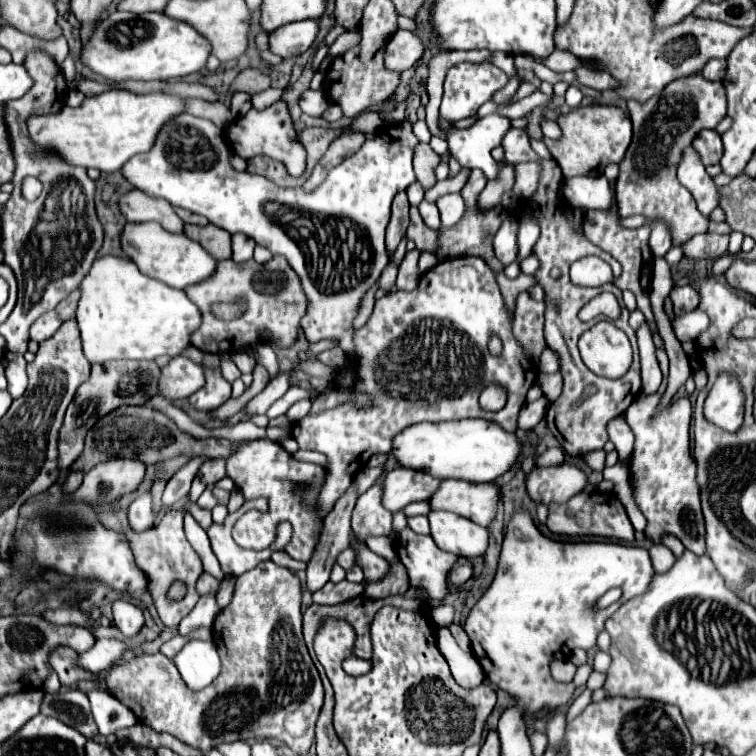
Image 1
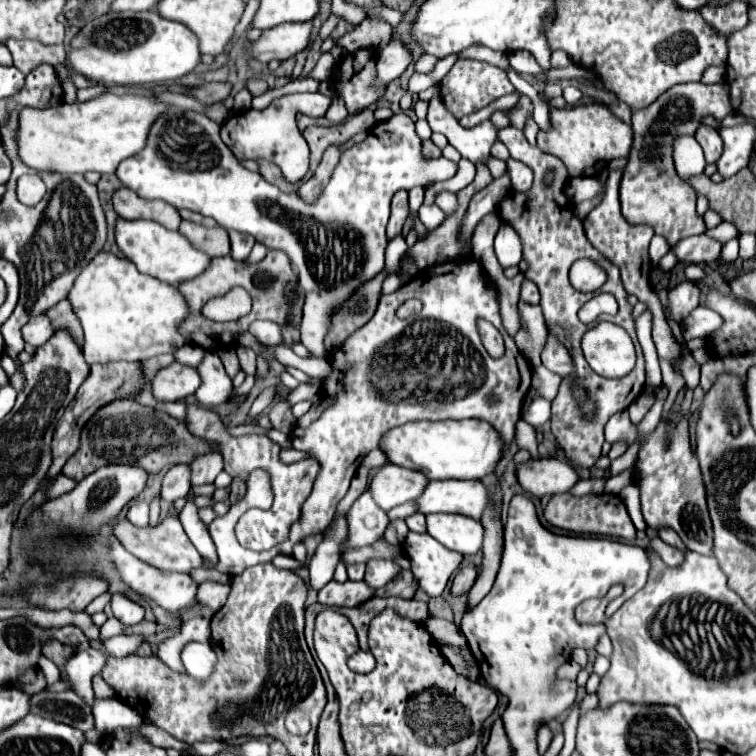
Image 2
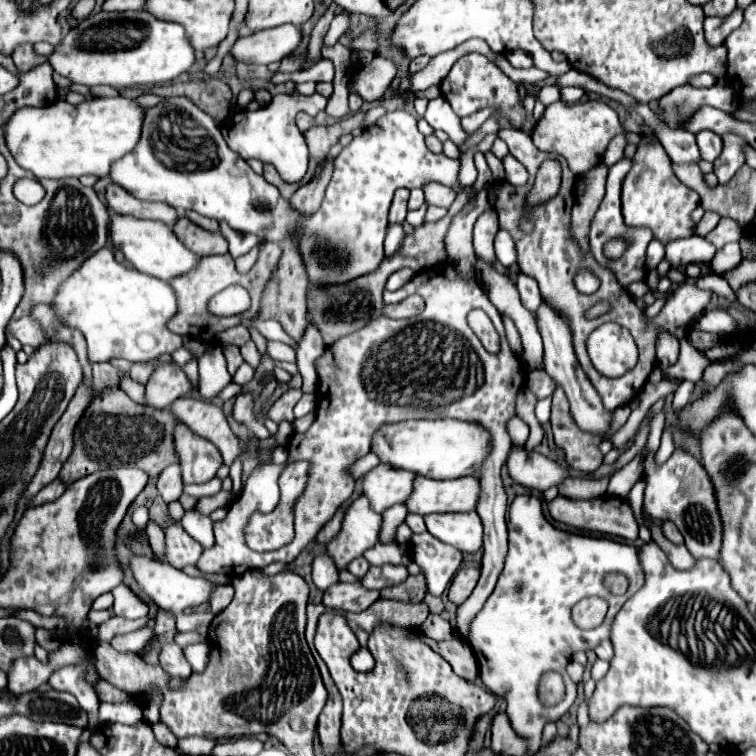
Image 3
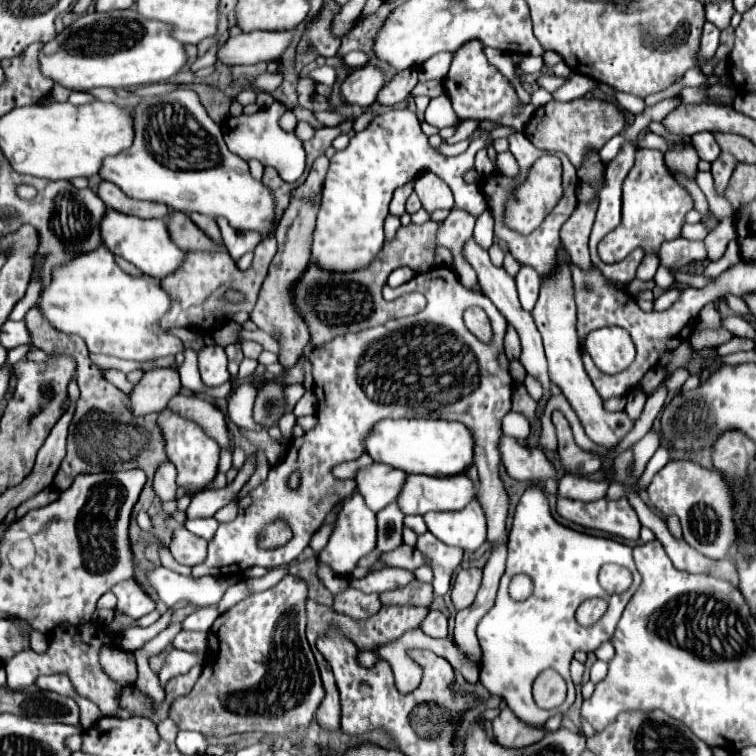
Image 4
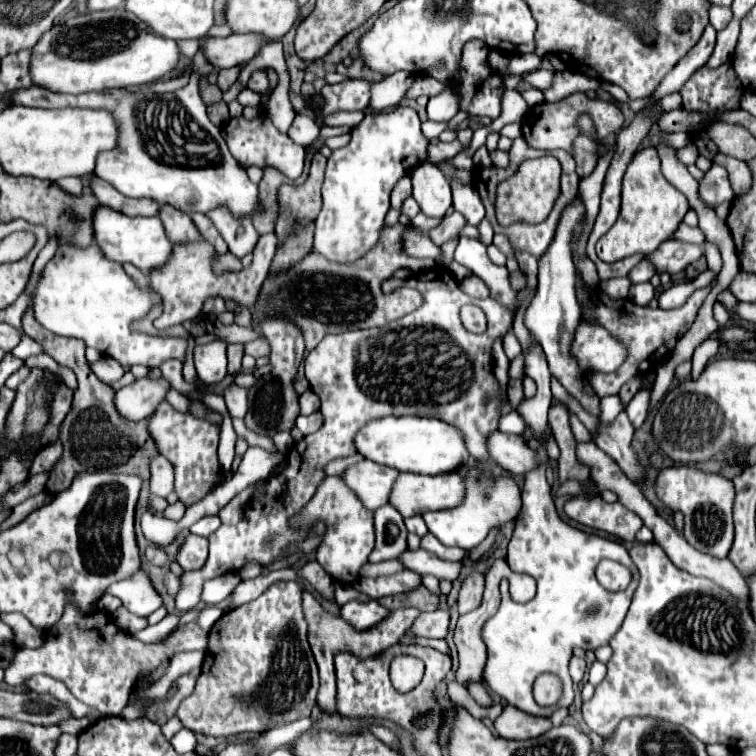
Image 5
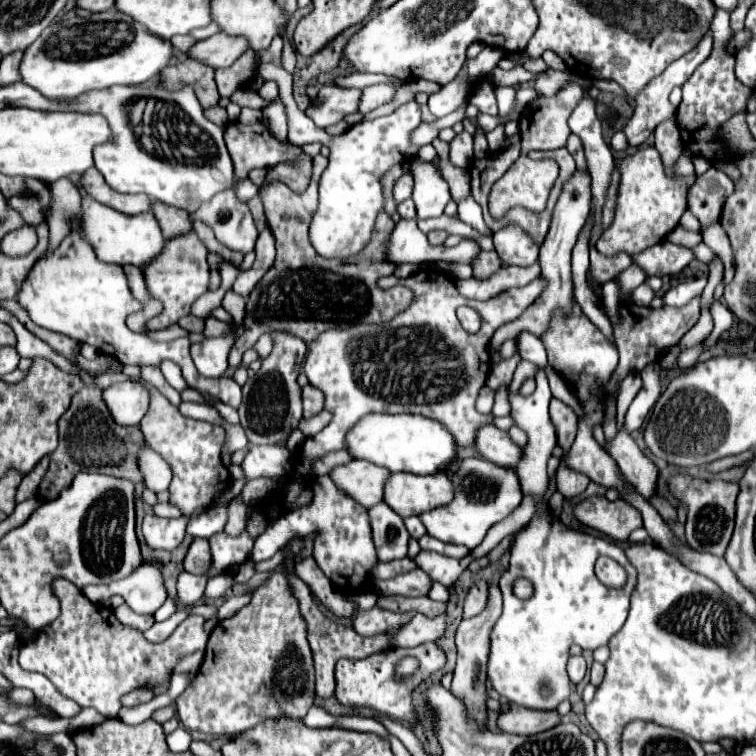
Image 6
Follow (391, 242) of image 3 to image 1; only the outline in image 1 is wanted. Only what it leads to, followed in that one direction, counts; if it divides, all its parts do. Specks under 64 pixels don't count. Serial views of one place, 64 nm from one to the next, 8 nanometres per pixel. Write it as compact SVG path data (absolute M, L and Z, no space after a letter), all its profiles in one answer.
M388 264L386 266L386 270L382 272L382 276L380 276L380 280L378 280L378 288L380 290L384 290L386 294L390 294L392 290L394 290L394 282L396 282L396 266L394 264Z

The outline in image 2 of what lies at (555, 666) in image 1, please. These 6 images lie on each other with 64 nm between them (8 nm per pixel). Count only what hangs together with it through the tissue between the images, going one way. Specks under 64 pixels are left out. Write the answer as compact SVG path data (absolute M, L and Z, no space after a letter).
M566 662L566 664L562 664L562 666L558 668L556 676L560 679L566 678L566 680L575 681L580 670L582 670L582 668L580 668L576 662Z

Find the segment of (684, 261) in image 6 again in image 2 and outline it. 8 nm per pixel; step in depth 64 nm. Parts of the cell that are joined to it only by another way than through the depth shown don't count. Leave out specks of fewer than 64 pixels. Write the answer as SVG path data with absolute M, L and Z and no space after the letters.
M700 234L700 236L692 236L688 240L680 240L680 244L676 244L672 250L676 252L678 260L684 264L708 264L708 262L716 262L720 258L722 252L722 242Z

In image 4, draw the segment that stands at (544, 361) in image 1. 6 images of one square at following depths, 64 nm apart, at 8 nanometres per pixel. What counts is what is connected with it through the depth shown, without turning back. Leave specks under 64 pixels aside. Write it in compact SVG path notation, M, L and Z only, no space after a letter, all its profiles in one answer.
M564 272L564 276L560 276L560 284L552 284L552 288L544 288L544 284L542 284L540 298L536 302L536 308L532 310L536 328L540 330L542 340L544 340L550 382L560 388L576 412L586 436L592 442L612 450L628 434L628 430L634 424L626 412L608 412L604 408L600 394L592 386L584 369L582 358L580 358L578 336L576 336L576 308L572 308L572 296L568 296L568 292L572 292L572 280L570 280L568 272Z

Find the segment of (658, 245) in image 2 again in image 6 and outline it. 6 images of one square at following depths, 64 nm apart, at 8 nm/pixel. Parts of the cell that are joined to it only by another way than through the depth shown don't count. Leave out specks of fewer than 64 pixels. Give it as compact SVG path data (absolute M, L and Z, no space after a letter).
M632 266L632 268L626 268L622 274L620 274L620 278L616 278L618 282L620 282L620 286L622 286L622 298L620 298L620 302L628 302L630 298L630 292L636 288L636 286L640 286L644 280L648 278L648 274L640 268L640 266Z

